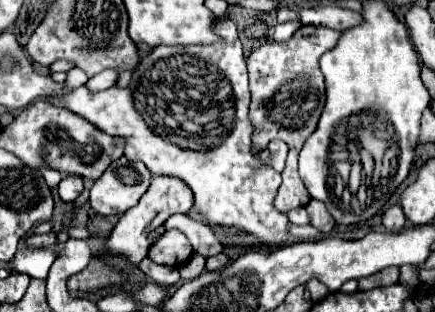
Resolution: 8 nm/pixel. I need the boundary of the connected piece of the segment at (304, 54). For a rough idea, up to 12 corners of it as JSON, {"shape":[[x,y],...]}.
{"shape":[[303,25],[247,59],[251,151],[289,145],[275,207],[311,199],[297,155],[325,107],[319,59],[343,31]]}

